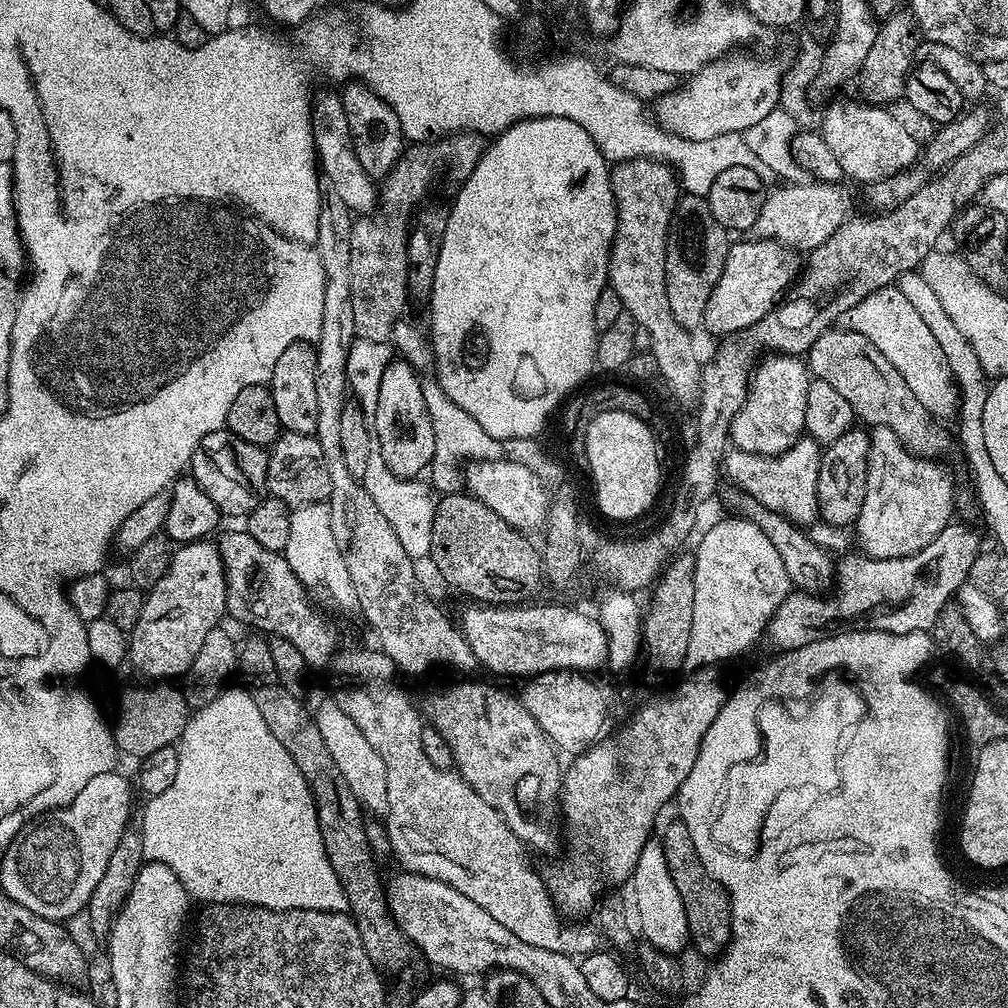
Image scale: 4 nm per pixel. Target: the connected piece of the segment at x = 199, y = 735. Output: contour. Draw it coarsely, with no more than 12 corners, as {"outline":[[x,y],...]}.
{"outline":[[254,698],[195,709],[138,828],[193,901],[343,912]]}

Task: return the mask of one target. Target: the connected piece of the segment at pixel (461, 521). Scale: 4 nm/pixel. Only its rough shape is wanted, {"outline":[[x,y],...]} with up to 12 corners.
{"outline":[[444,494],[430,561],[484,606],[542,582],[541,553],[471,494]]}

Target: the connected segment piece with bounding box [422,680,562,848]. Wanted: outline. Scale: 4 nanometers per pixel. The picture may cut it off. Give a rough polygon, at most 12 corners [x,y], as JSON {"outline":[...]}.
{"outline":[[464,680],[422,712],[525,845],[558,836],[562,763],[522,700]]}

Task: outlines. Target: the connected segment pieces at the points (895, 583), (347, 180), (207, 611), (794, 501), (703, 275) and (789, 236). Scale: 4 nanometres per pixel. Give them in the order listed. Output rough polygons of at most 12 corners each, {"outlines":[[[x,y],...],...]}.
{"outlines":[[[950,522],[922,550],[835,561],[793,590],[777,653],[845,632],[928,632],[982,544]],[[343,97],[312,111],[319,169],[354,214],[378,190],[354,151]],[[181,544],[147,589],[127,659],[187,673],[225,619],[219,547]],[[821,445],[780,456],[732,450],[735,487],[795,526],[818,520]],[[681,195],[666,246],[678,326],[703,325],[730,233]],[[835,183],[773,187],[751,235],[797,253],[846,219]]]}

